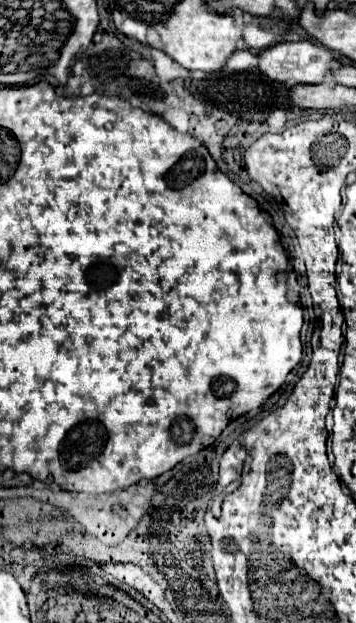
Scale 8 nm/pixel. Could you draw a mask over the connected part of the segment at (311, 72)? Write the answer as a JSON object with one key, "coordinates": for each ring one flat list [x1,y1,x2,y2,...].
{"coordinates":[[303,40,303,42,279,42,263,52,259,52,259,70,267,74,271,80,283,84,319,84,331,72,333,64,337,62,335,54,323,48,319,42]]}

